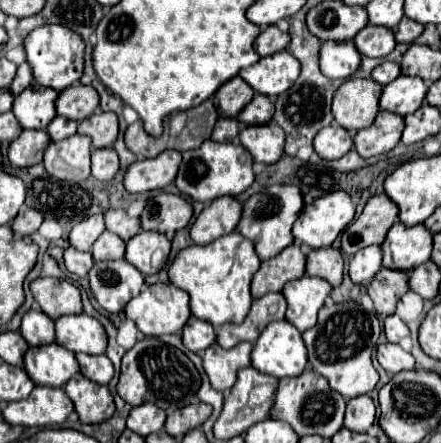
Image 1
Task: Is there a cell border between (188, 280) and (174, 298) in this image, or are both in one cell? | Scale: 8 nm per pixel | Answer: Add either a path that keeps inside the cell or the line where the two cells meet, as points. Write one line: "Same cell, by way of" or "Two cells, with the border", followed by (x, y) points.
Two cells, with the border (170, 282), (172, 282), (172, 285), (176, 285), (176, 287), (190, 294), (190, 309), (193, 316)

